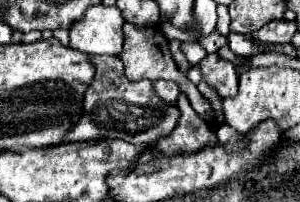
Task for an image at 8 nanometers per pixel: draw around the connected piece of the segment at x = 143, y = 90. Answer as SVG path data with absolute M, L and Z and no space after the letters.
M93 56L93 64L97 68L93 84L85 92L83 116L71 128L65 142L81 142L81 140L99 140L99 138L121 138L129 144L151 144L177 126L179 110L175 106L165 106L153 86L151 80L131 82L123 74L123 62L117 56Z

